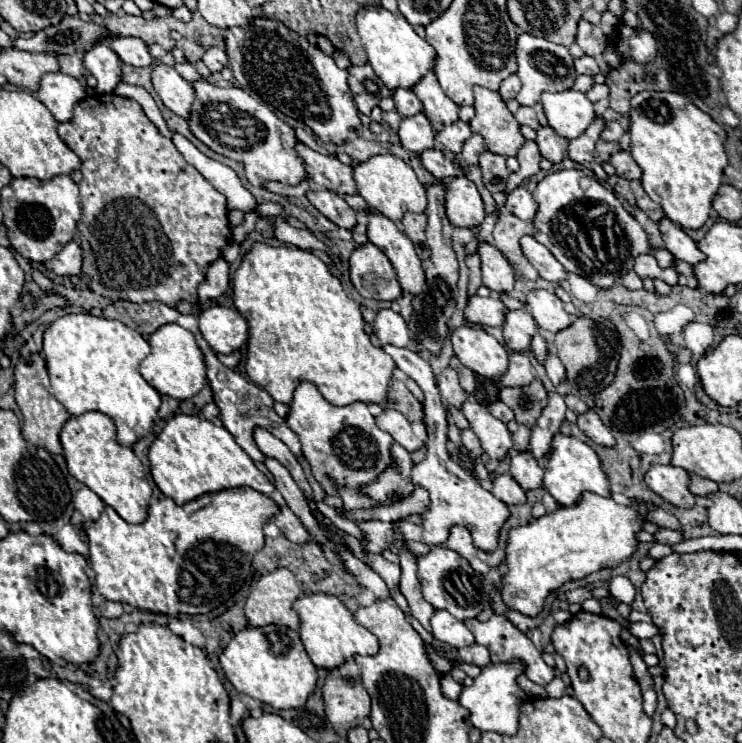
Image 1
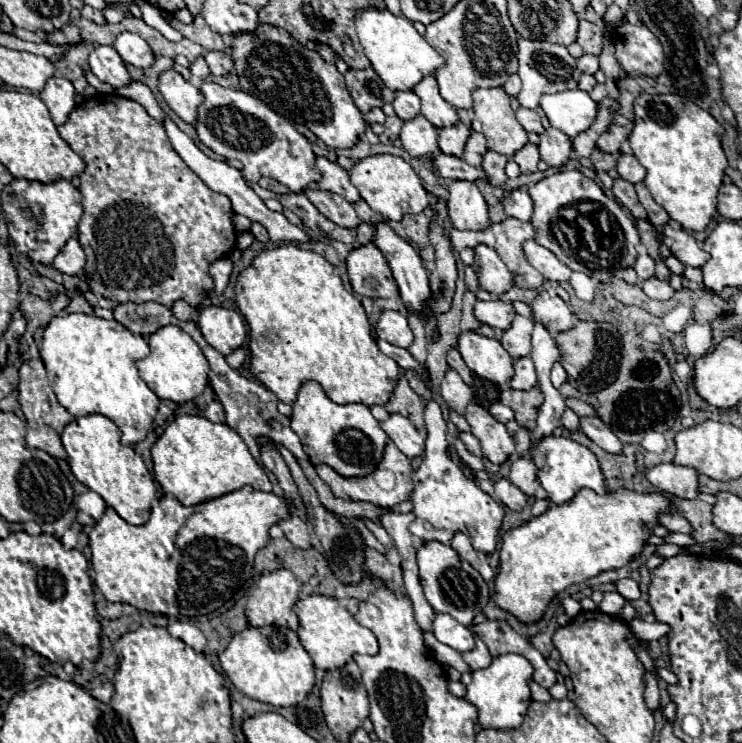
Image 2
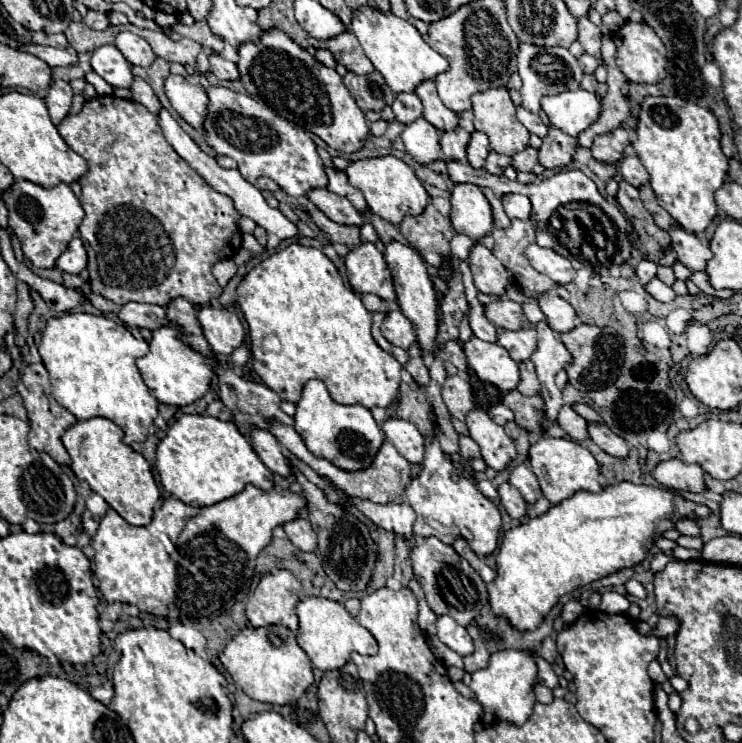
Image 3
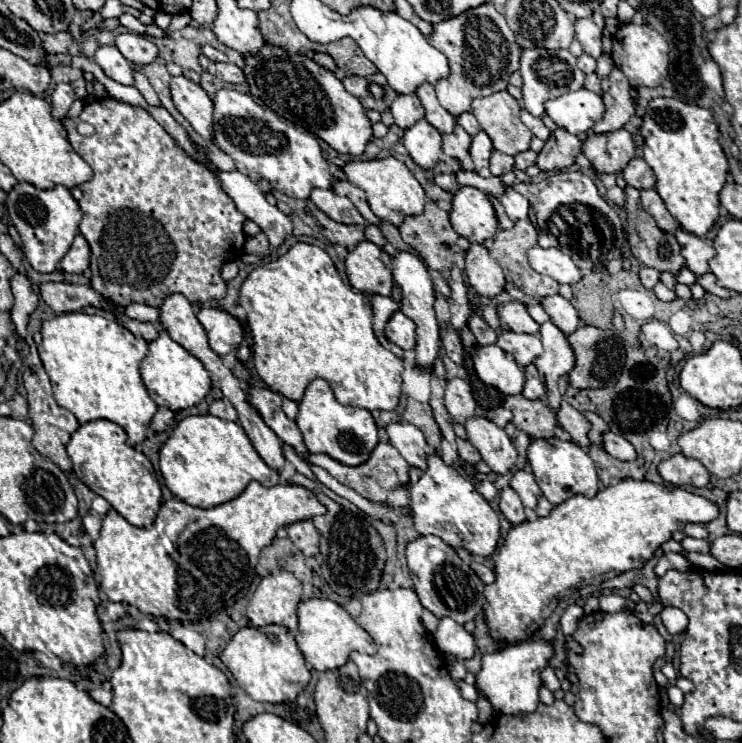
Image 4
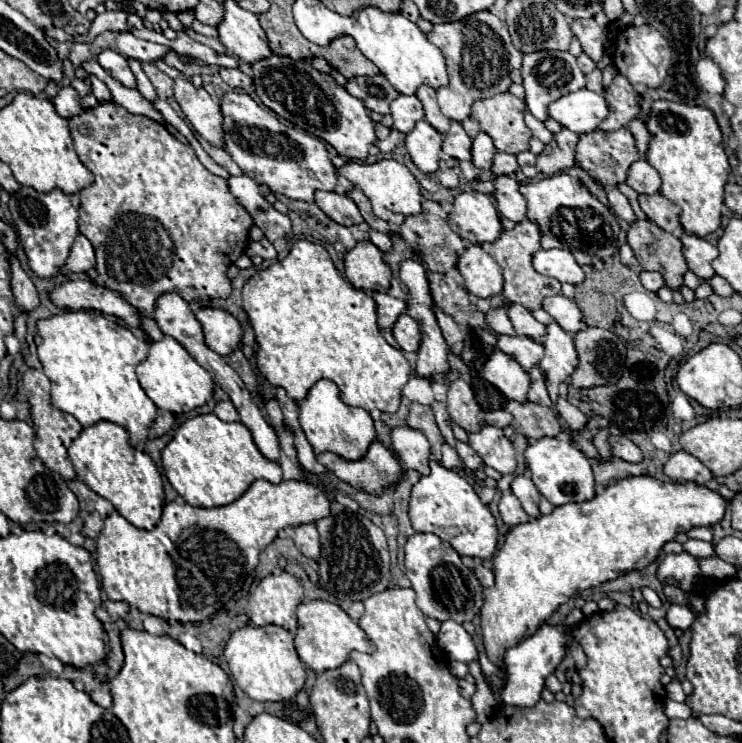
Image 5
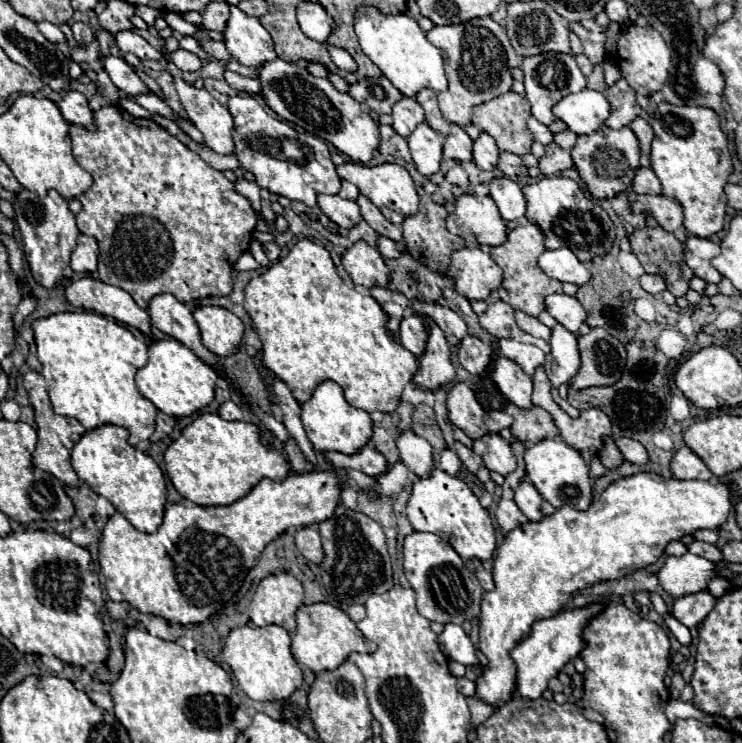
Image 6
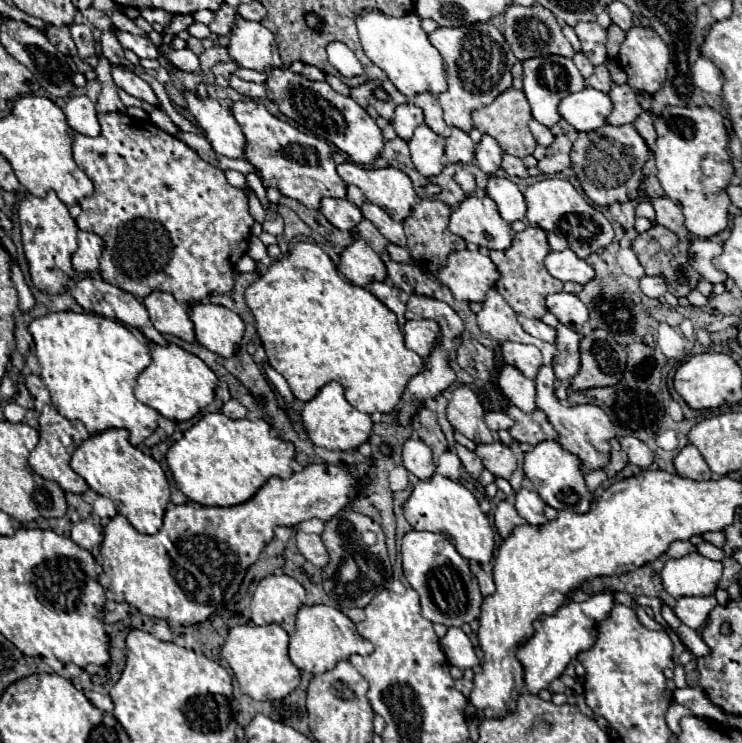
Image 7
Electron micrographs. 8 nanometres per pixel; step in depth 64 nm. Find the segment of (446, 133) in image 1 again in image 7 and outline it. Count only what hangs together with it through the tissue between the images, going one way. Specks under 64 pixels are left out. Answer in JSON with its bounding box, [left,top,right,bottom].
[446,128,474,164]

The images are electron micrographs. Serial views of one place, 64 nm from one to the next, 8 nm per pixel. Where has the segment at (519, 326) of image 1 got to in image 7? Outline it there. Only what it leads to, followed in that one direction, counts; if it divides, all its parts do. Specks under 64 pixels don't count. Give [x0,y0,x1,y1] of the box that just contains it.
[502,342,542,378]

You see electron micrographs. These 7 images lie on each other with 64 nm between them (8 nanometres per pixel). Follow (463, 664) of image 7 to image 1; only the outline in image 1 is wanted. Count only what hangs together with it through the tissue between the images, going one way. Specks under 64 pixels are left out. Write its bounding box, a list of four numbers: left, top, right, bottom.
[430,610,474,648]

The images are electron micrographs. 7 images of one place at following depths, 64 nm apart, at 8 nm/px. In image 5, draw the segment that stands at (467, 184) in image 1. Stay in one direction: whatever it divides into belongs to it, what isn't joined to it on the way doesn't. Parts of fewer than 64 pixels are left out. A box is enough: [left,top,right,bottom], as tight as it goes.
[448,190,502,244]

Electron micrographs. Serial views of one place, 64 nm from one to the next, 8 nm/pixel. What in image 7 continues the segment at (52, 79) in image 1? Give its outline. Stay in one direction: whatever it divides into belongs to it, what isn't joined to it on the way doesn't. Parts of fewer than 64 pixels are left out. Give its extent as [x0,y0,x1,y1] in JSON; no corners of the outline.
[64,96,100,136]

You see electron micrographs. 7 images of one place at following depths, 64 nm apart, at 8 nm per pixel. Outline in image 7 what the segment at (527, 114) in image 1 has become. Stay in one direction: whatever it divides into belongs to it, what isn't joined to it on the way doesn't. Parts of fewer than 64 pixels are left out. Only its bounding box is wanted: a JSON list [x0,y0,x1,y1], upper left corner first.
[530,118,554,146]

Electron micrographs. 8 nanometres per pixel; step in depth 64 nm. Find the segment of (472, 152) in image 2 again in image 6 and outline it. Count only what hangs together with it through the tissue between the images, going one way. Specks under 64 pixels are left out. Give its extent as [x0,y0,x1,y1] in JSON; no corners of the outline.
[474,132,500,170]

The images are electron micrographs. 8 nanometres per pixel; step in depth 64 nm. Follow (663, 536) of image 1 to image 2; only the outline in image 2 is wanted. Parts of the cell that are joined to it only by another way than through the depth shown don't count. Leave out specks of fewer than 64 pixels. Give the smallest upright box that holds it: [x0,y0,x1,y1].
[664,532,694,546]

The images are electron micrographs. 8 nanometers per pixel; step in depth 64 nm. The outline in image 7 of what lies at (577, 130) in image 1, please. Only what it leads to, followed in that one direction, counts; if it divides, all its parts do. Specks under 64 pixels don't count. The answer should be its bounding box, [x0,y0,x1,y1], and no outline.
[558,88,612,132]

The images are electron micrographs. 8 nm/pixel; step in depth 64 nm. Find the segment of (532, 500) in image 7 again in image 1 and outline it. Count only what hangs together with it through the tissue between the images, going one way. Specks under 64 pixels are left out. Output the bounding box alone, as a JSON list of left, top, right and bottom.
[510,450,542,490]

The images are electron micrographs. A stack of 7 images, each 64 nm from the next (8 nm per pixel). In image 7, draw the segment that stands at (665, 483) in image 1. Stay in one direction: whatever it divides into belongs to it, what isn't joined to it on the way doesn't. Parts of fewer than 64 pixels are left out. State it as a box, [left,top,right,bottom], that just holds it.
[674,444,712,480]

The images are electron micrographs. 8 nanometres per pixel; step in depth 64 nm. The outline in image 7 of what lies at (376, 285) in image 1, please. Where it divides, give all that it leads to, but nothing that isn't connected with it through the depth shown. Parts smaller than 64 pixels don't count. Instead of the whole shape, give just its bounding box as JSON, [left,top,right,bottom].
[340,240,388,288]

